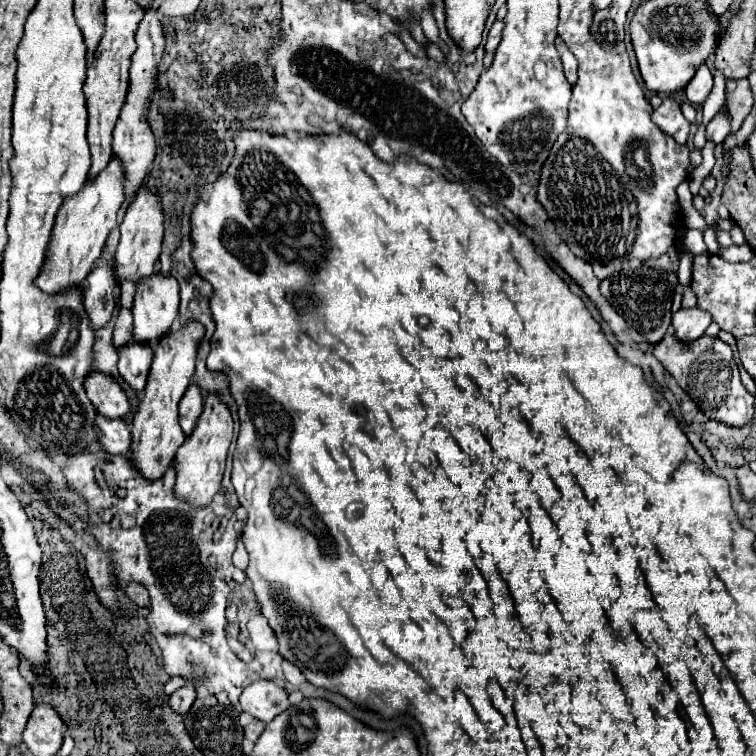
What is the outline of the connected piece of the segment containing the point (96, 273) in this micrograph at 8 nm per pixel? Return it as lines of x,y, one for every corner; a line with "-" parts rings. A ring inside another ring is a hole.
104,248
102,256
96,262
96,268
88,274
82,294
82,304
92,322
92,328
102,328
112,318
112,310
116,306
114,288
116,276
112,270
112,254

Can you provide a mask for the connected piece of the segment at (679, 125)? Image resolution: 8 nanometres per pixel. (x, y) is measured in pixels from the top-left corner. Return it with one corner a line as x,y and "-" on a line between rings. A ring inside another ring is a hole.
664,100
662,106
654,108
652,112
652,122
666,134
672,136
678,144
686,144
688,132
690,132
690,122
682,116
680,104
674,100

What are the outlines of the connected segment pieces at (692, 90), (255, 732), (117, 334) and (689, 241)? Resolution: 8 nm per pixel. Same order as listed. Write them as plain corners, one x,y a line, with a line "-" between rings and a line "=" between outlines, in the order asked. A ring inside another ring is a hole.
702,64
698,68
696,76
690,80
690,84
686,88
686,96
688,96
688,100
696,108
702,108
704,102
706,102
706,98
708,98
708,94
710,94
710,90
712,90
712,74
710,74
708,66
=
254,720
252,724
248,724
246,728
244,728
244,736
248,738
248,740
252,740
252,742
256,742
258,738
260,738
260,734
262,734
262,730
264,730
264,722
258,722
258,720
=
120,310
116,326
114,326
114,334
112,334
112,344
116,348
128,344
132,340
132,312
130,310
=
688,230
686,232
686,246
690,248
690,252
694,256
698,256
700,252
708,252
704,240
702,240
702,232
700,230

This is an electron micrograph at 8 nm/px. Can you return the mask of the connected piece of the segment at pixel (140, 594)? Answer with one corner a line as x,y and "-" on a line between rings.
128,582
122,590
126,592
126,596
128,596
134,604
138,604
138,606
146,606
146,604
148,604
148,592
146,592
146,588
144,588
142,584

